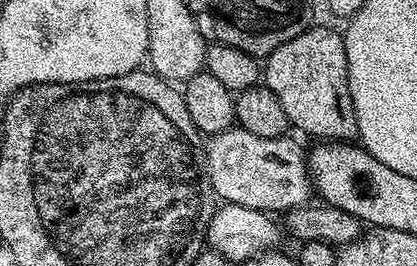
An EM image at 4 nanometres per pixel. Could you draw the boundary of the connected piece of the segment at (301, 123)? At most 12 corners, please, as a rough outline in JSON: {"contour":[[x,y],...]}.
{"contour":[[310,25],[263,62],[294,131],[352,143],[342,31]]}

